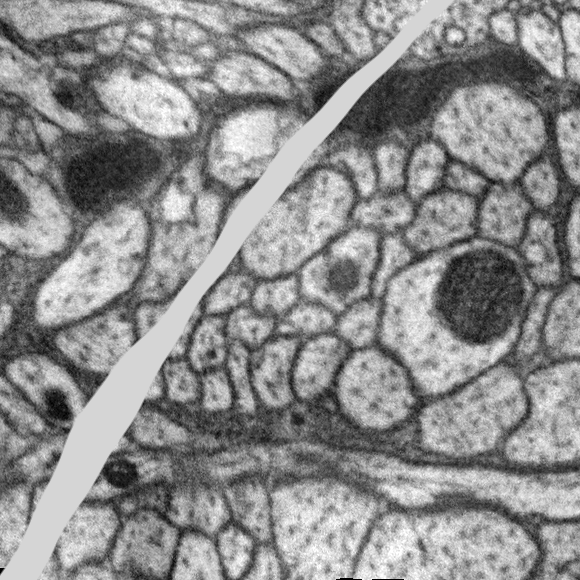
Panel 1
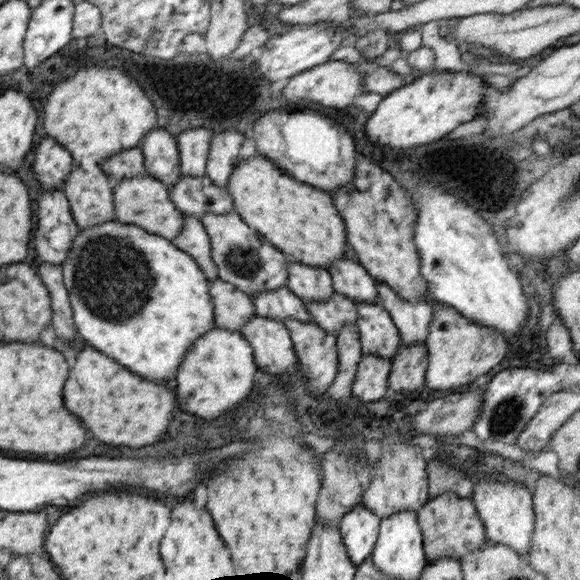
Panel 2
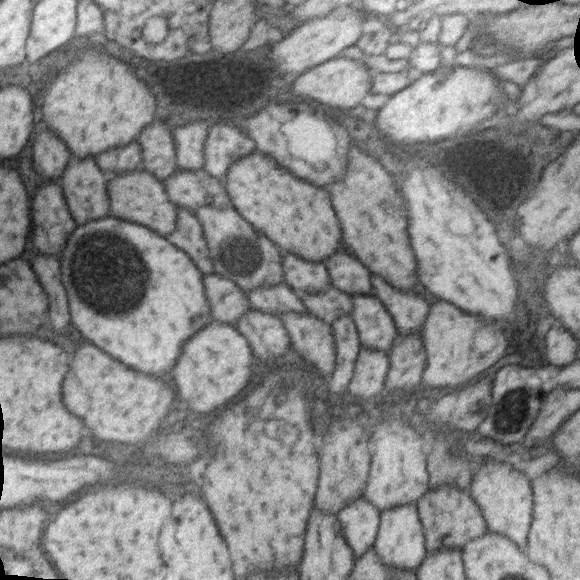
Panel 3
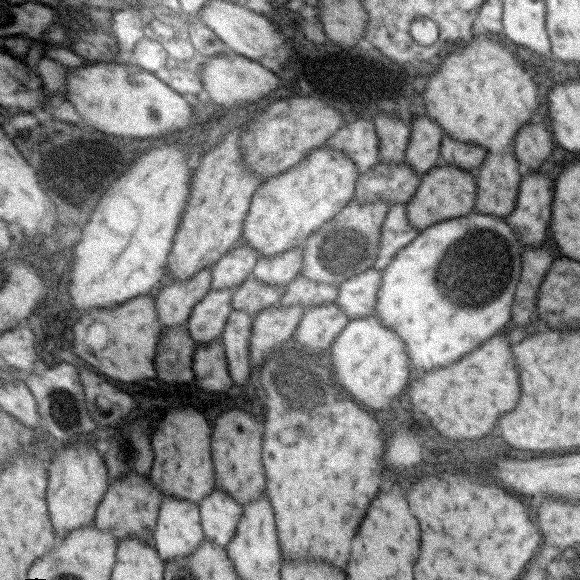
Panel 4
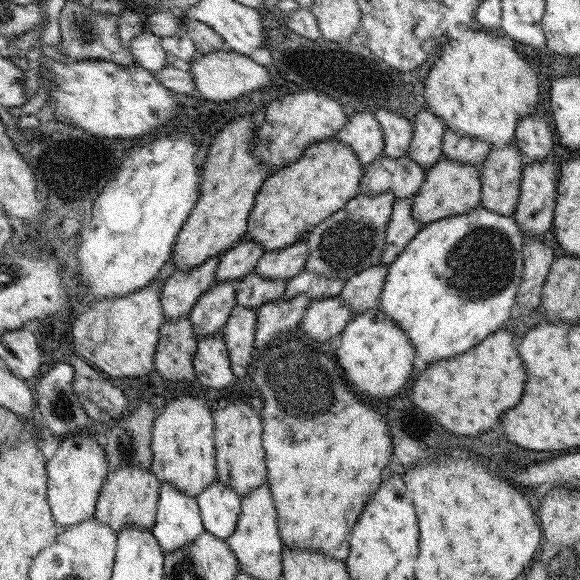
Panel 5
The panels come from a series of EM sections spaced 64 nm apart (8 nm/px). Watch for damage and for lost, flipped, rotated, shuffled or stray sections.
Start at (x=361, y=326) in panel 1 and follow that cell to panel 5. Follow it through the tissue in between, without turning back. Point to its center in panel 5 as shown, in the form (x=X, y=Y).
(x=362, y=292)

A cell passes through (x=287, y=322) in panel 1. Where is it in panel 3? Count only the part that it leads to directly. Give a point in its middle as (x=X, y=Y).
(x=281, y=299)

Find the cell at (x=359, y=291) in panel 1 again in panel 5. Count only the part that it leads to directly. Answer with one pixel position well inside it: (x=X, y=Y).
(x=354, y=240)

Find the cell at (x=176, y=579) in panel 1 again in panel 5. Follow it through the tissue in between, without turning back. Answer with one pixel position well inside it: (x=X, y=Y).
(x=181, y=523)

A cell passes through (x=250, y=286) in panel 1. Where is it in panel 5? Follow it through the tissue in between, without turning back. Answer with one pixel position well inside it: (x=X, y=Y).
(x=238, y=263)

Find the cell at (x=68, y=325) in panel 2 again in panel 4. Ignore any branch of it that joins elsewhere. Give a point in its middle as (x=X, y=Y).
(x=534, y=268)

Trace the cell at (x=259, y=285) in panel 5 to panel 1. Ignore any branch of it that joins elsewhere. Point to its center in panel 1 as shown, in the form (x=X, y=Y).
(x=254, y=329)

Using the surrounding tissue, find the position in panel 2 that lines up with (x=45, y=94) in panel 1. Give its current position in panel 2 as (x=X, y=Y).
(x=513, y=109)

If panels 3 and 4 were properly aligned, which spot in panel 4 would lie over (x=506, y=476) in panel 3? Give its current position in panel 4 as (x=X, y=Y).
(x=73, y=476)

